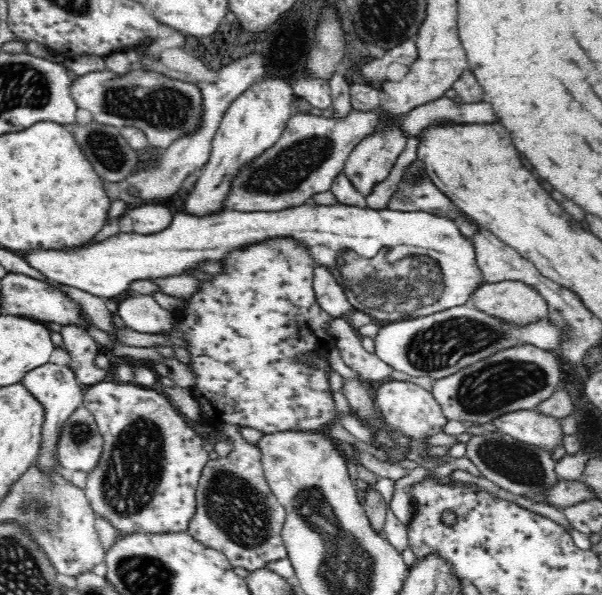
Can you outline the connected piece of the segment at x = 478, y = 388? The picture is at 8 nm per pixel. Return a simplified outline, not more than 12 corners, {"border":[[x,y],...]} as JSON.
{"border":[[511,347],[436,380],[446,421],[487,425],[559,389],[562,361]]}

